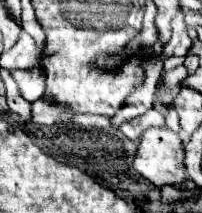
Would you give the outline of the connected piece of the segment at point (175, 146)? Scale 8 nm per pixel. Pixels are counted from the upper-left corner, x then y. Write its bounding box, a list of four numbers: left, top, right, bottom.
[134,127,186,187]

